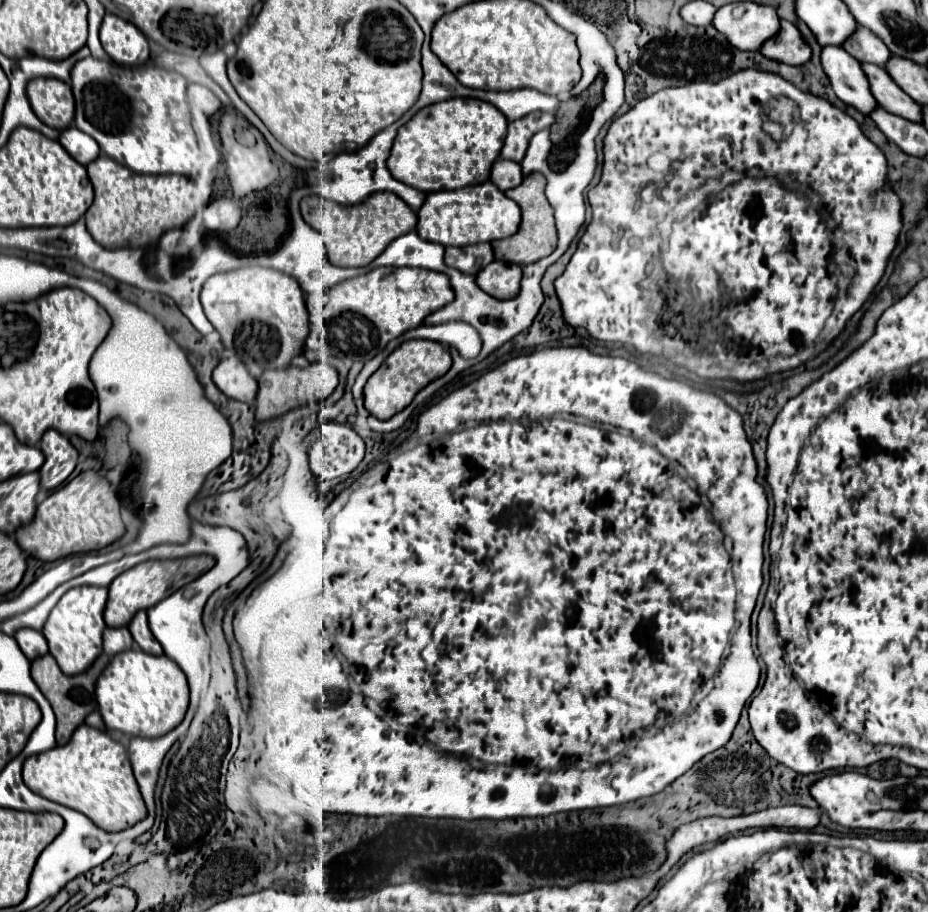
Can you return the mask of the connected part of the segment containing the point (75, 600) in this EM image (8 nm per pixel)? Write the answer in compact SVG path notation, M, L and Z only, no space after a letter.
M82 586L68 590L54 610L50 612L42 634L48 640L50 654L56 658L58 666L62 666L64 674L80 674L92 666L92 662L102 652L102 632L106 628L104 624L104 606L108 598L108 588L94 588L94 586Z

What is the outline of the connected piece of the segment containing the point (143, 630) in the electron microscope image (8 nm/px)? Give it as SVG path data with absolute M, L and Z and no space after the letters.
M140 610L140 612L132 618L132 622L128 624L128 630L132 632L134 640L138 642L138 646L140 646L144 652L154 654L154 656L162 656L162 654L164 654L160 642L152 636L152 632L150 632L150 628L148 628L148 618L146 618L146 612L144 612L144 610Z

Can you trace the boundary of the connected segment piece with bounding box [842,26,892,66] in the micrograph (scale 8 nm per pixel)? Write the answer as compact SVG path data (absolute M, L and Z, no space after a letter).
M858 26L852 36L842 44L842 48L858 62L874 62L878 66L884 66L884 62L892 56L886 44L864 26Z

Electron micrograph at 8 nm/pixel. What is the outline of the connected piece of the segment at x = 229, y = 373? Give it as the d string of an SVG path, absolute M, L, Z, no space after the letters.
M236 356L222 358L218 362L218 366L214 368L212 380L214 380L214 384L218 386L220 392L224 392L226 396L230 396L234 400L250 404L256 398L258 384L248 374L244 362L240 358L236 358Z

